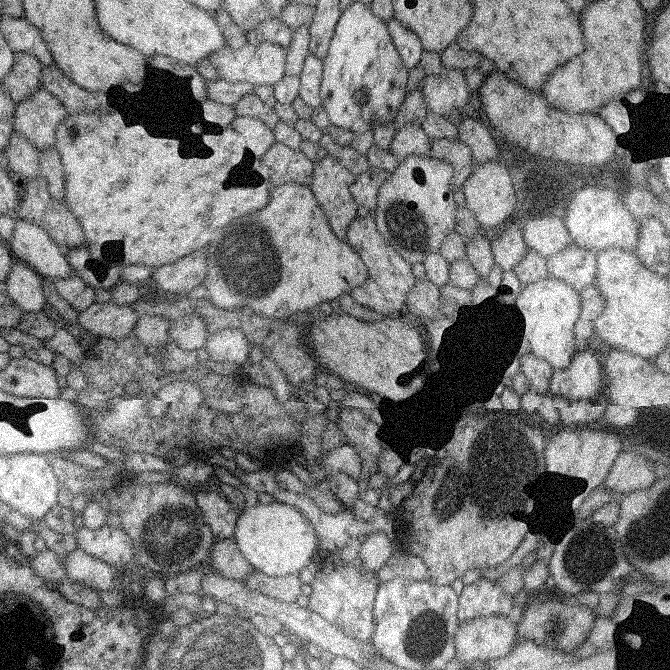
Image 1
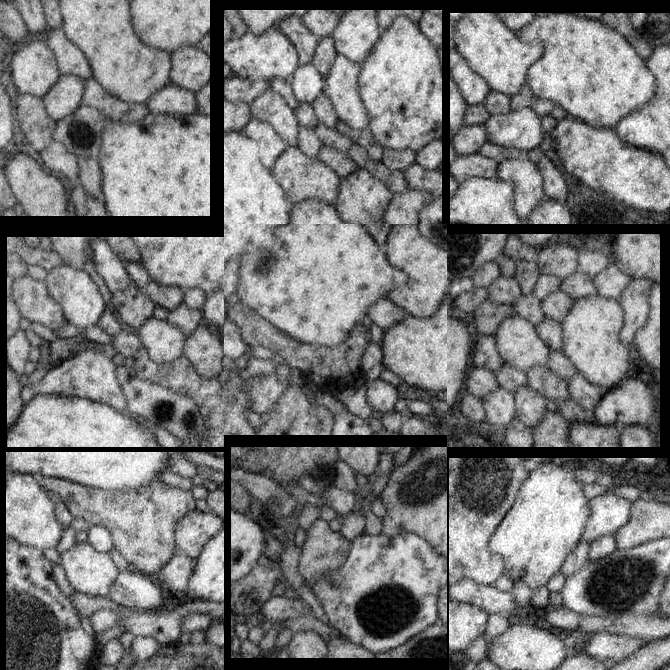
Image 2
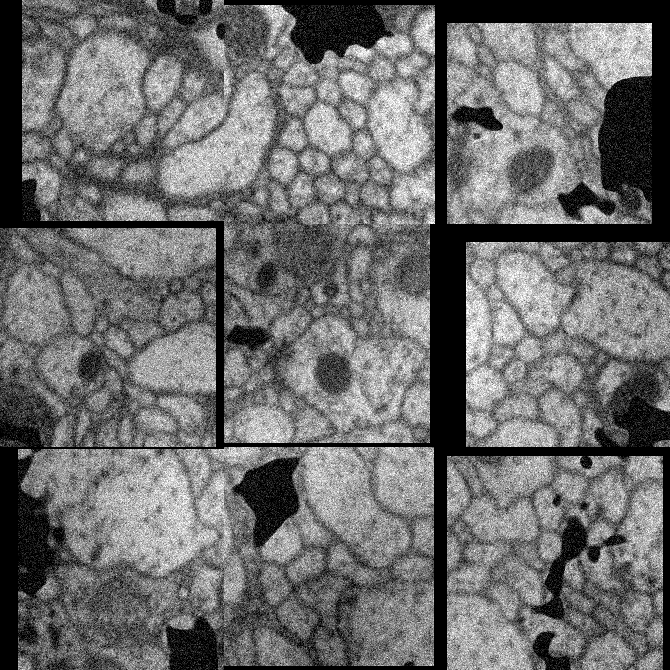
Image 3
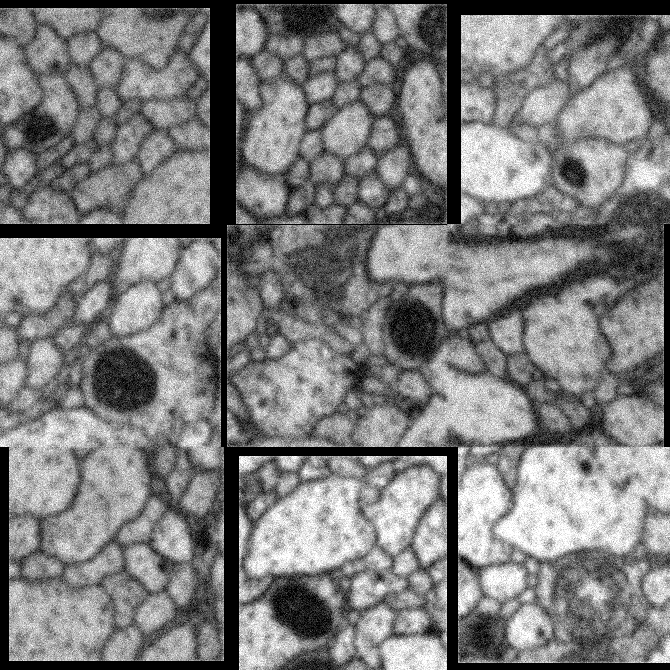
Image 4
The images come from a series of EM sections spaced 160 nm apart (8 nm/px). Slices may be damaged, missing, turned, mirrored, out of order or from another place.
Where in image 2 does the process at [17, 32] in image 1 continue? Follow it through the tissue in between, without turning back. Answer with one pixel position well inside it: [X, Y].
[72, 61]

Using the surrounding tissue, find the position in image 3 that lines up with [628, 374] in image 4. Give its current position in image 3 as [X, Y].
[37, 142]

